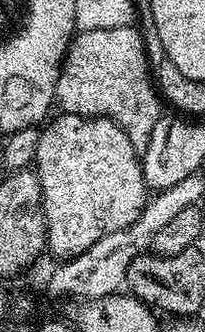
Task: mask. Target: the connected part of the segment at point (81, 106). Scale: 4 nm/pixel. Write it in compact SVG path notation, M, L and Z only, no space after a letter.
M134 26L96 28L75 33L58 67L54 100L59 111L85 118L110 118L132 140L134 149L146 149L152 128L164 117L160 97L150 73L142 35Z

